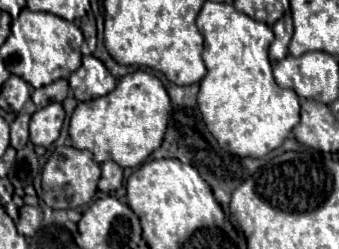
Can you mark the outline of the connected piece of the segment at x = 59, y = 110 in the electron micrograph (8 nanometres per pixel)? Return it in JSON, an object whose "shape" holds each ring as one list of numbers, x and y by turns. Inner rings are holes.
{"shape":[[52,102,52,104,44,106,42,110,36,110,30,120,30,140,36,146,48,148,60,136,64,118,66,118,66,112,64,112,62,104,58,104,58,102]]}

